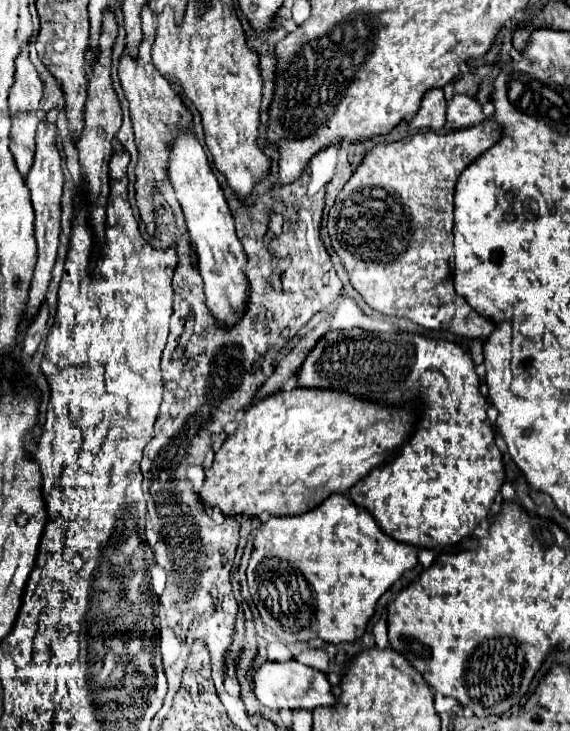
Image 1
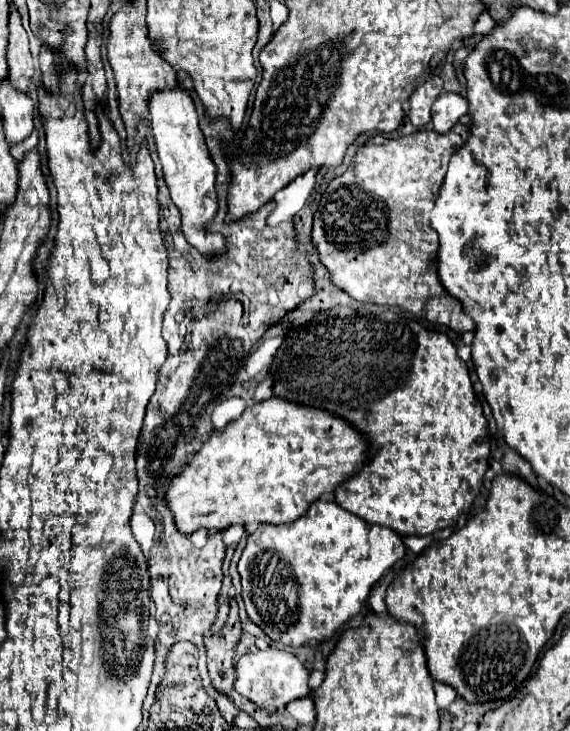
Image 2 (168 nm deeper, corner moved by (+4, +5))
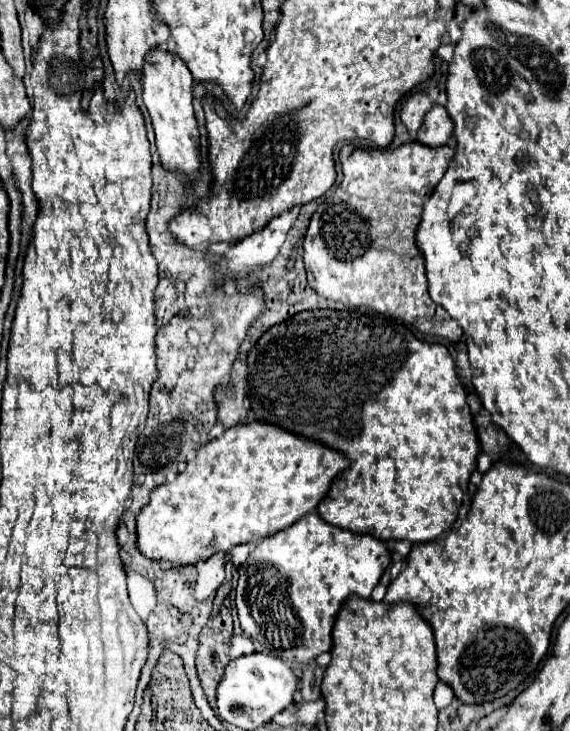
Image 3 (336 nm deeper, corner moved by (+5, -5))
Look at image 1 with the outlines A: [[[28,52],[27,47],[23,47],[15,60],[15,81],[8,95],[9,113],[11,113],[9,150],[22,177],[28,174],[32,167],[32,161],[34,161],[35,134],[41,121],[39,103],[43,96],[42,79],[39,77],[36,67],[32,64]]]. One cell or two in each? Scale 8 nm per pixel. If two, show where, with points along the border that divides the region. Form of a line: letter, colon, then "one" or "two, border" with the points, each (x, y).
A: two, border (38, 112), (29, 111), (11, 114)

